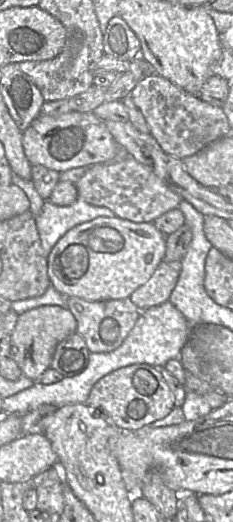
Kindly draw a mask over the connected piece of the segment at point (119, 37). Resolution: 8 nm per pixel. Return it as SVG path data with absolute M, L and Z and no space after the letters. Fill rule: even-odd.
M115 16L103 32L103 51L120 60L133 60L141 54L141 44L129 25Z

